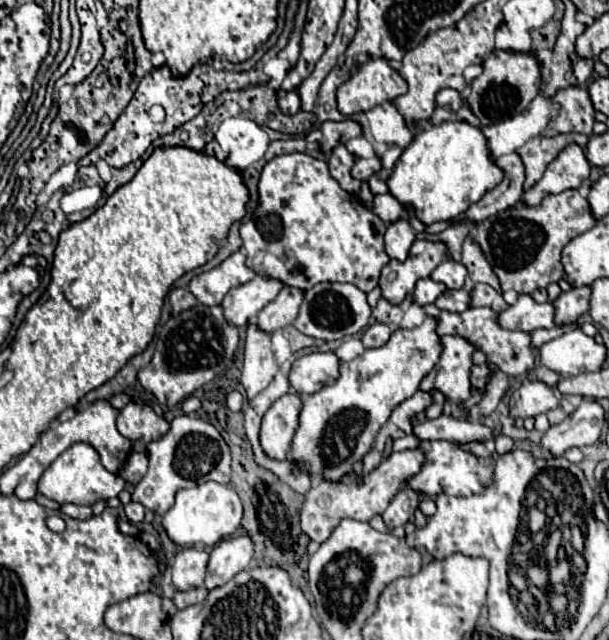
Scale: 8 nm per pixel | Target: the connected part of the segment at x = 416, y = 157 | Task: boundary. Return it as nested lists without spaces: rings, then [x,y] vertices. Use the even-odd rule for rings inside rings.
[[[444,121],[418,133],[400,155],[392,177],[390,193],[404,205],[412,203],[416,217],[430,225],[464,213],[486,191],[496,187],[504,173],[496,167],[484,133],[466,121]]]

